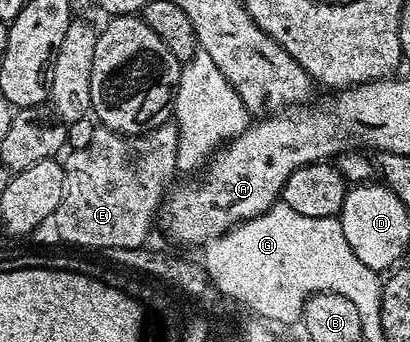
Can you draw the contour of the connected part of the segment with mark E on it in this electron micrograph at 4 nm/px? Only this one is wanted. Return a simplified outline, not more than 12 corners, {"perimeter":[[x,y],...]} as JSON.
{"perimeter":[[169,122],[69,151],[56,232],[139,248],[177,175]]}

